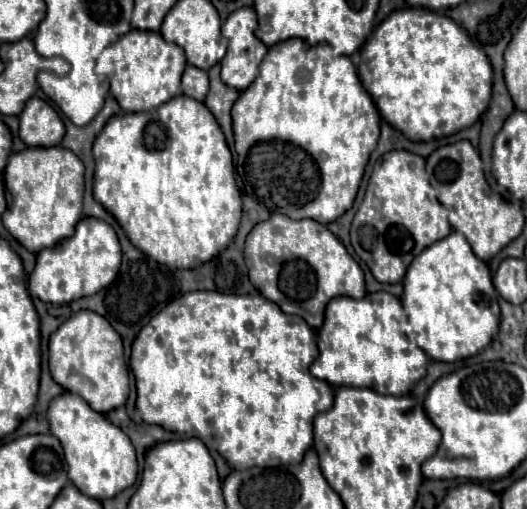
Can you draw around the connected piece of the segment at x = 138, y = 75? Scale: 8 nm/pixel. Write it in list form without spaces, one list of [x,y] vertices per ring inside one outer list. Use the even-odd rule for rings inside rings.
[[[130,30],[118,42],[106,46],[96,60],[96,72],[108,76],[110,92],[126,112],[146,112],[178,96],[184,68],[184,50],[150,30]]]

